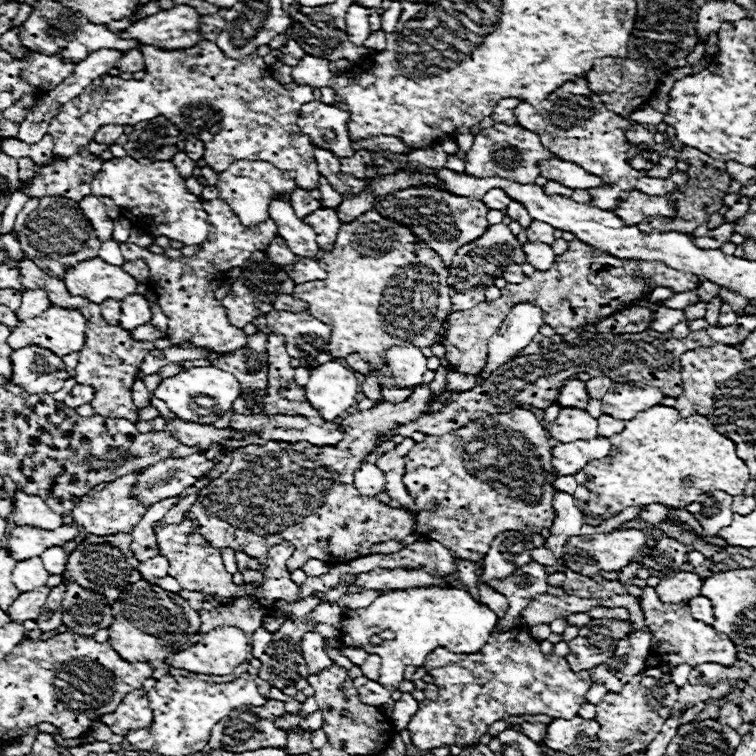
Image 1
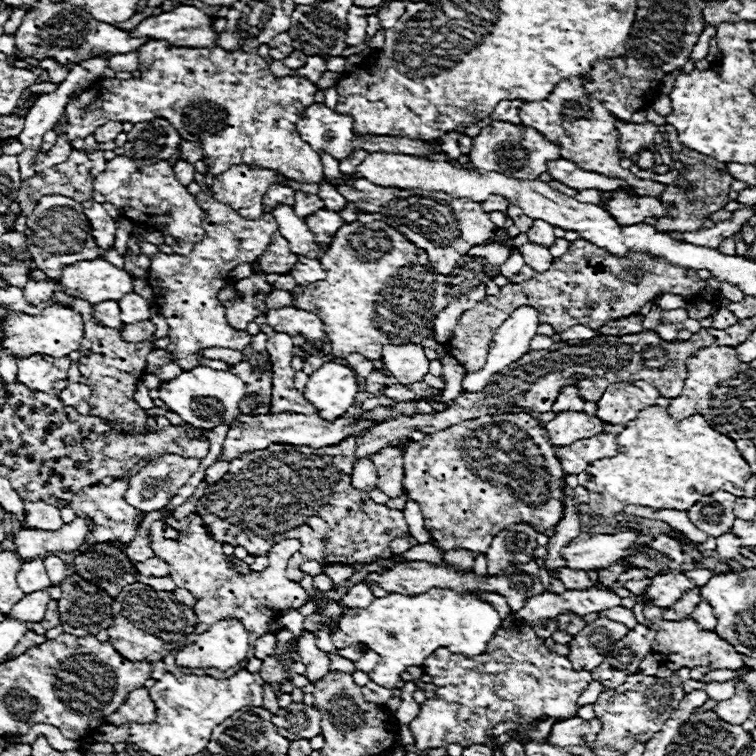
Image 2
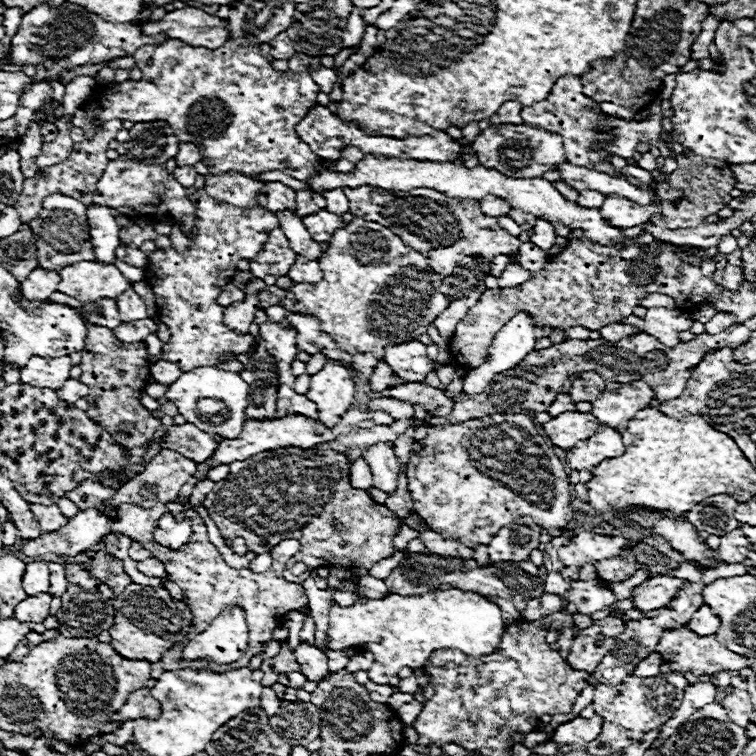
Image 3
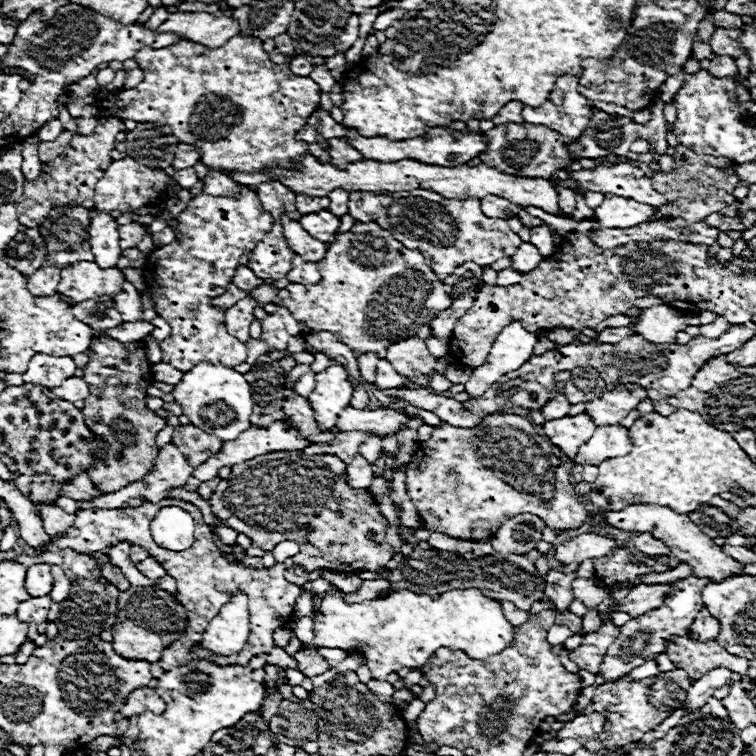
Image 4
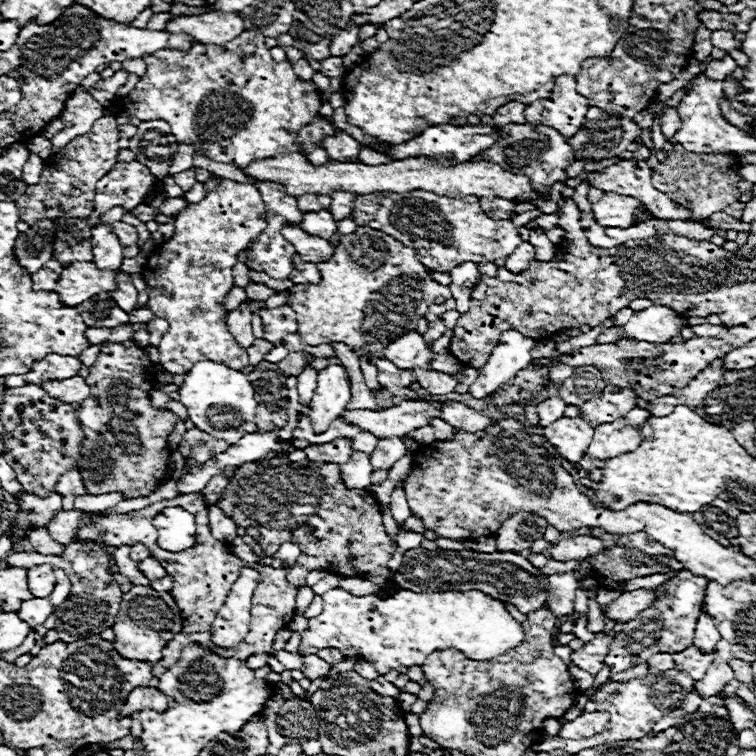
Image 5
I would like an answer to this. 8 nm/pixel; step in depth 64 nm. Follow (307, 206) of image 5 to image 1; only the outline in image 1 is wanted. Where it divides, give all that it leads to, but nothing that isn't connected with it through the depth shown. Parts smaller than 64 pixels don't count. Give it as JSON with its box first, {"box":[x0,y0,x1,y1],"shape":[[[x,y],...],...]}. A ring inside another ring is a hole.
{"box":[290,190,320,218],"shape":[[[294,190],[294,194],[290,196],[290,204],[294,208],[294,212],[298,214],[298,218],[304,218],[306,214],[312,214],[314,210],[318,210],[320,202],[314,200],[306,190]]]}

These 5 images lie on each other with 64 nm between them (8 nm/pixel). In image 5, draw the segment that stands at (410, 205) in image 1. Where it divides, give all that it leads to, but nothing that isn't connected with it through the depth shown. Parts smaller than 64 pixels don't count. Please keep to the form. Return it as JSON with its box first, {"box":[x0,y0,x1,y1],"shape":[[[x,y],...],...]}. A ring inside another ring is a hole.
{"box":[354,190,522,272],"shape":[[[412,190],[410,194],[364,194],[354,198],[354,222],[358,226],[370,226],[376,230],[382,230],[390,234],[392,238],[400,240],[404,246],[414,248],[418,252],[418,258],[426,268],[436,272],[450,272],[462,262],[494,262],[496,258],[508,258],[516,246],[522,242],[520,232],[514,228],[510,220],[492,220],[486,218],[482,212],[478,200],[468,202],[460,198],[442,198],[438,194],[426,194],[426,190]]]}

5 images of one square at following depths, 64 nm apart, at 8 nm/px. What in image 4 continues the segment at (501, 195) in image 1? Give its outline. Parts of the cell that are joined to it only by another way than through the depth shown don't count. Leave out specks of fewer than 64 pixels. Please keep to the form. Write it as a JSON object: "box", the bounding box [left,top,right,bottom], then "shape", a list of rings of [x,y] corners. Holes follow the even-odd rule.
{"box":[482,198,518,218],"shape":[[[482,198],[482,212],[488,218],[512,218],[518,212],[518,206],[514,206],[512,202],[506,202],[504,198]]]}

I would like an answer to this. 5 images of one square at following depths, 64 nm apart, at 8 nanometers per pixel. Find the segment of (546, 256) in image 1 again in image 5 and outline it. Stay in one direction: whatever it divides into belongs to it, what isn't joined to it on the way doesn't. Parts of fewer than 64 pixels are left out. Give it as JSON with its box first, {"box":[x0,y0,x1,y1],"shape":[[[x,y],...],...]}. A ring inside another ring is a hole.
{"box":[506,242,536,274],"shape":[[[522,242],[518,246],[518,250],[514,250],[514,254],[510,254],[510,258],[506,258],[506,268],[514,274],[528,270],[530,264],[536,260],[536,250],[534,246],[530,246],[530,242]]]}

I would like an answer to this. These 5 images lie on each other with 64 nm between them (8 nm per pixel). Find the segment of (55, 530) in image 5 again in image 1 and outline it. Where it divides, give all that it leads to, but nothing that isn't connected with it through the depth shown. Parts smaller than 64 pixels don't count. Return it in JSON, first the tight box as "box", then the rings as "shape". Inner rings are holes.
{"box":[12,490,62,530],"shape":[[[16,490],[12,522],[20,526],[38,526],[42,530],[54,530],[62,524],[62,516],[54,514],[40,496],[24,494],[24,490]]]}

